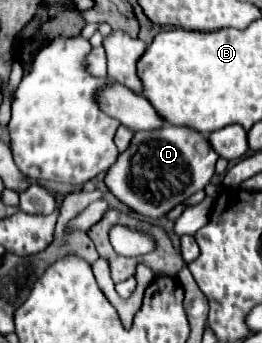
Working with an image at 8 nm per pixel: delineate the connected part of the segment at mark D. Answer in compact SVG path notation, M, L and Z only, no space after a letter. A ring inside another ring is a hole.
M164 124L158 130L136 132L130 146L118 156L118 162L106 172L104 184L130 210L156 220L194 192L204 190L214 176L216 160L218 154L204 134Z

